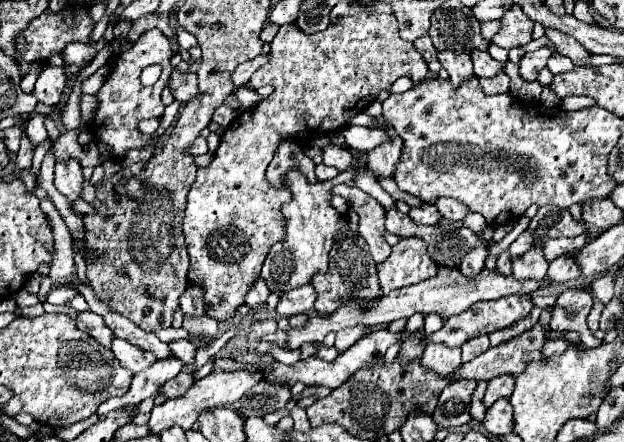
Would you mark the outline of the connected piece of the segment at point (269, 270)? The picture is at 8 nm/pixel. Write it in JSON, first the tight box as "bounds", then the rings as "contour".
{"bounds":[262,170,356,298],"contour":[[[346,170],[338,174],[332,182],[324,182],[324,184],[310,184],[304,176],[298,176],[298,172],[286,176],[286,182],[290,184],[290,192],[292,192],[292,202],[282,206],[282,214],[286,216],[288,222],[286,238],[284,242],[274,244],[262,266],[262,278],[266,280],[270,292],[282,298],[286,296],[286,292],[290,292],[290,288],[310,284],[314,274],[324,274],[328,270],[328,252],[334,246],[336,236],[340,232],[350,230],[348,220],[342,218],[330,206],[330,188],[338,182],[352,182],[354,178],[356,178],[356,170]]]}

